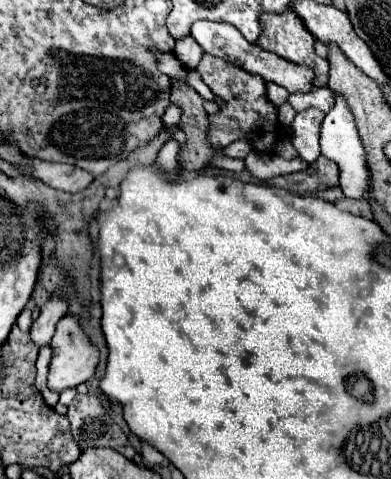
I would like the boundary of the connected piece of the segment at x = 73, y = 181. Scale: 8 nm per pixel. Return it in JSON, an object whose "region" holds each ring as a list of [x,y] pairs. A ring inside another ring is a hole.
{"region":[[[24,157],[24,159],[34,165],[32,177],[40,179],[42,183],[46,183],[54,189],[66,191],[66,193],[84,191],[94,181],[94,175],[80,167],[72,167],[72,165],[64,165],[64,163],[58,163],[58,165],[38,163],[38,159],[28,159],[28,157]]]}

